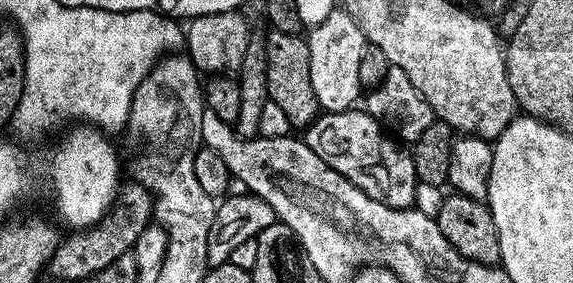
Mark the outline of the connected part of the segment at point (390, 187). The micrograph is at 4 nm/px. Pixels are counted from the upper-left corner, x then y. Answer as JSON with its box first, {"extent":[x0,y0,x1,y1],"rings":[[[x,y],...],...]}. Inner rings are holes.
{"extent":[303,107,419,209],"rings":[[[354,107],[343,112],[324,112],[312,124],[306,126],[304,133],[303,140],[305,145],[316,151],[316,154],[328,166],[343,175],[349,182],[354,183],[365,194],[396,209],[407,209],[414,206],[419,182],[417,180],[417,172],[415,171],[412,154],[406,150],[404,152],[401,149],[403,147],[388,135],[384,126],[364,109]]]}

